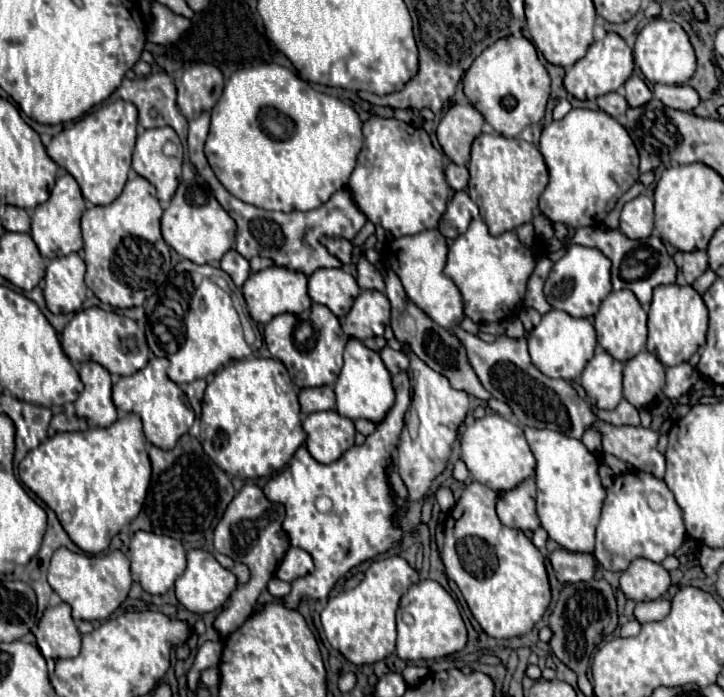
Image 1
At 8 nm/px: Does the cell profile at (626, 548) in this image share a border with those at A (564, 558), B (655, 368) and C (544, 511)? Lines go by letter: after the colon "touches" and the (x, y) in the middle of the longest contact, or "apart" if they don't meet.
A: touches (595, 558)
B: apart
C: touches (599, 519)

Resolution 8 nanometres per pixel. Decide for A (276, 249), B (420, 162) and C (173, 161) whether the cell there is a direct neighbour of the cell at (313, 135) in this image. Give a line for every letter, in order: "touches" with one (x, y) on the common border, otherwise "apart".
A: touches (248, 202)
B: touches (357, 155)
C: apart

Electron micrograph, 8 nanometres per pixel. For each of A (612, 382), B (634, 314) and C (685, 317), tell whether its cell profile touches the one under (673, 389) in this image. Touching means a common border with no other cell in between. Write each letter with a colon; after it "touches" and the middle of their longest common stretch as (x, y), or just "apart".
A: apart
B: apart
C: touches (676, 364)

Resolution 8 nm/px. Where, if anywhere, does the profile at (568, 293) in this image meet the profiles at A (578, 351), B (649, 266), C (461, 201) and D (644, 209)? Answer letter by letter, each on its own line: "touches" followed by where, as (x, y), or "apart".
A: touches (571, 315)
B: touches (600, 253)
C: apart
D: apart

